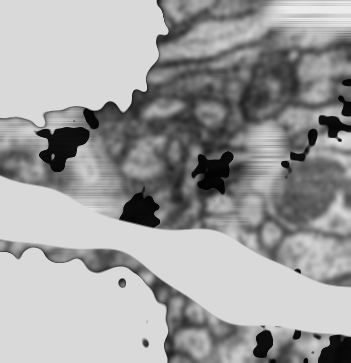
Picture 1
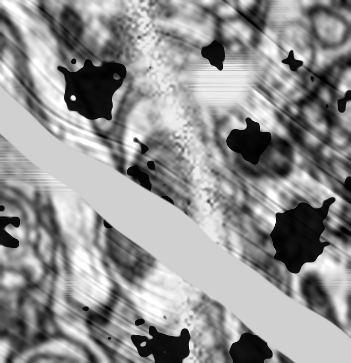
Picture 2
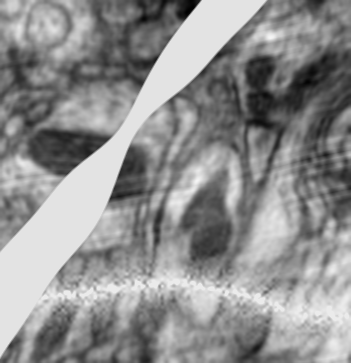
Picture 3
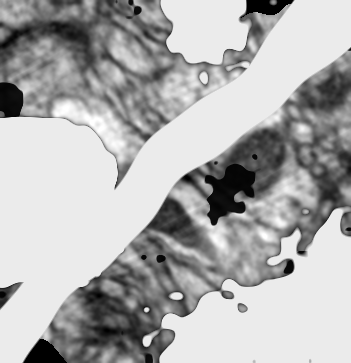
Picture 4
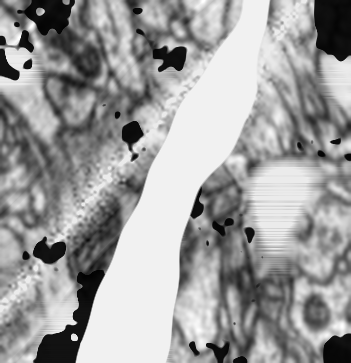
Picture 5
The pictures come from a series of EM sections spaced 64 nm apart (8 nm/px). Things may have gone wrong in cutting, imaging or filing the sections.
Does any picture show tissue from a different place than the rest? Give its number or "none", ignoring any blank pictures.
1

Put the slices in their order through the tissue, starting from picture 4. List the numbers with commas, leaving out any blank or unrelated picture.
4, 3, 2, 5

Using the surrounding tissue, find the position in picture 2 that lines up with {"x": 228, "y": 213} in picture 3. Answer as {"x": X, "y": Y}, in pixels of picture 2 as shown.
{"x": 136, "y": 157}

